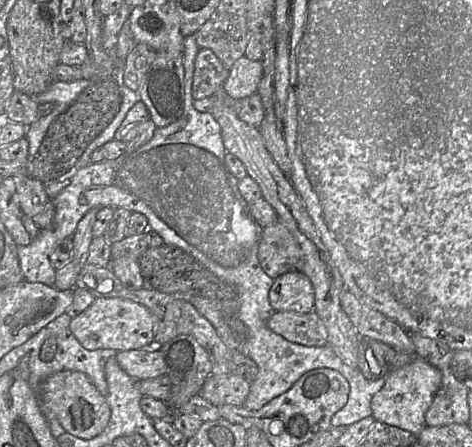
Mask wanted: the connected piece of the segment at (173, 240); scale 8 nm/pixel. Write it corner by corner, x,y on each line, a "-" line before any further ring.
194,35
185,37
183,50
185,106
182,116
174,123
156,129
152,139
134,152
123,154
115,160
90,163
74,171
71,176
71,183
52,200
55,215
51,227
40,230
39,235
33,238
29,245
17,246
20,268
26,281
54,286
56,268
50,261
50,254
61,241
72,237
77,224
89,210
111,207
142,213
148,220
149,229
156,232
163,239
164,244
183,249
219,279
237,286
237,311
235,315
232,315
225,304
221,302
212,301
196,294
178,294
178,296
190,302
212,324
220,338
232,336
233,328
236,326
236,331
243,340
243,353
250,357
259,368
256,378
250,383
249,393
243,407
248,410
258,410
275,397
289,390
307,371
317,368
330,368
341,373
350,387
347,403
333,415
331,426
348,427
363,418
372,416
372,397
384,386
385,378
368,380
358,368
346,365
328,345
316,347
300,345
287,341
268,328
267,321
276,311
272,308
268,298
274,279
263,271
258,260
262,228
252,218
249,204
239,192
239,180
229,172
226,165
227,151
219,123
211,113
201,113
194,107
192,85
194,63
199,50

